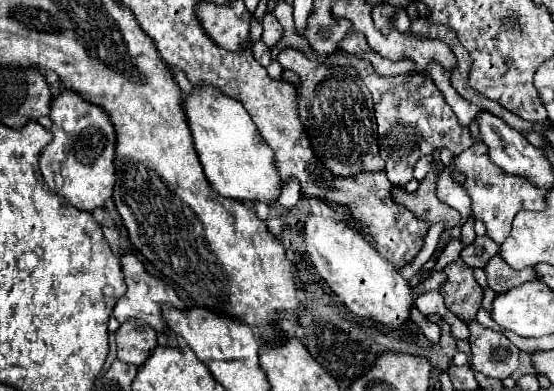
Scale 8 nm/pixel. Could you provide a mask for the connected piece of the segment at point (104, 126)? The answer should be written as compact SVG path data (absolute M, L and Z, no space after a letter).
M63 91L51 105L49 117L41 117L39 123L49 129L53 141L45 147L39 159L39 167L49 189L65 197L73 207L93 211L105 203L113 193L115 183L115 129L101 107L87 103L75 91Z

